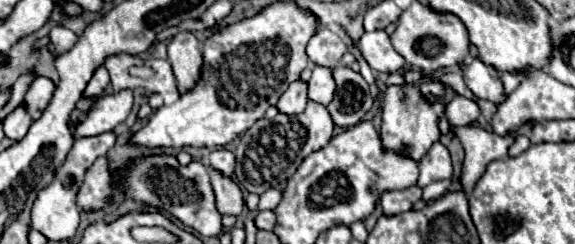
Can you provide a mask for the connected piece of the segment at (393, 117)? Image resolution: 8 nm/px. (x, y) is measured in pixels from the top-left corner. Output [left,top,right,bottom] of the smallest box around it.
[380,84,444,160]

